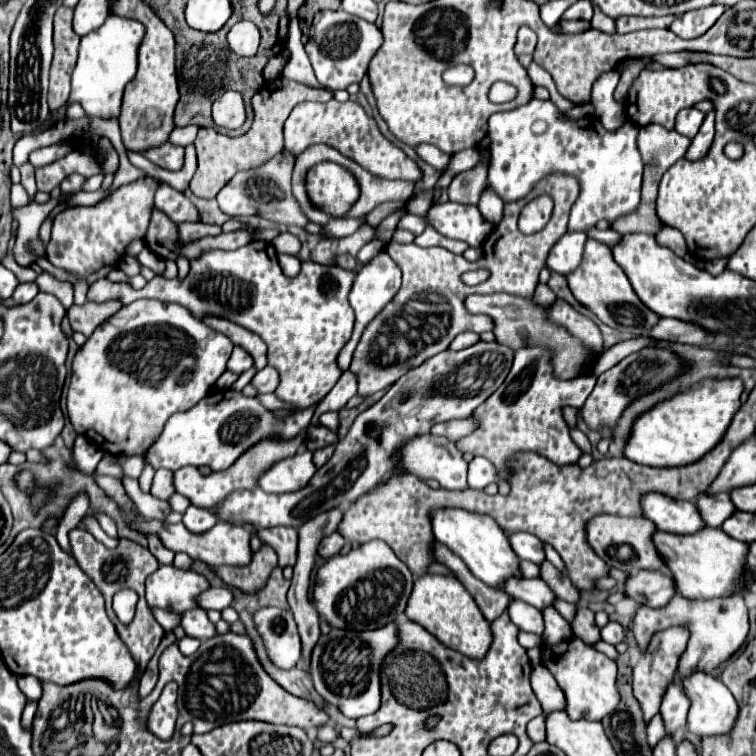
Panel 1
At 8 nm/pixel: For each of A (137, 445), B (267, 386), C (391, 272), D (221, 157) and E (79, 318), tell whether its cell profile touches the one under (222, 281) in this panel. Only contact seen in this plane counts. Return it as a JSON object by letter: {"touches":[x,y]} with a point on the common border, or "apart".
{"A":{"touches":[166,302]},"B":{"touches":[278,376]},"C":{"touches":[353,322]},"D":"apart","E":{"touches":[106,301]}}

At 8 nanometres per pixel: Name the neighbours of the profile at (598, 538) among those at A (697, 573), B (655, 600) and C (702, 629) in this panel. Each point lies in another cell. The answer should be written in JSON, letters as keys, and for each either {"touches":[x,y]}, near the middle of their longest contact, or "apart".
{"A":{"touches":[656,549]},"B":{"touches":[647,568]},"C":"apart"}

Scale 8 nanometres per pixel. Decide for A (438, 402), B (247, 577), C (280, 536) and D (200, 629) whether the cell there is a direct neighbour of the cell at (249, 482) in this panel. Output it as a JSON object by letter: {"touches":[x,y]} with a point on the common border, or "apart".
{"A":{"touches":[235,490]},"B":"apart","C":"apart","D":"apart"}

